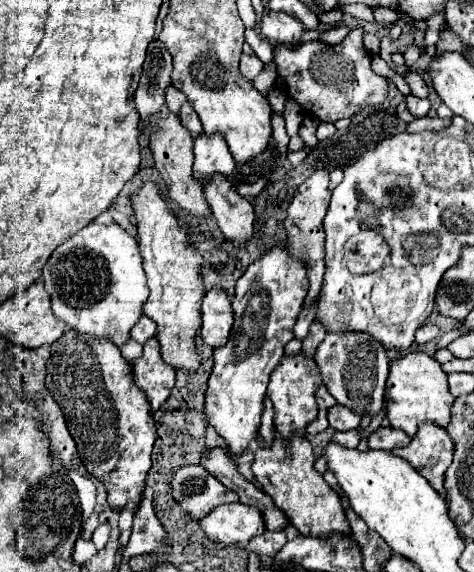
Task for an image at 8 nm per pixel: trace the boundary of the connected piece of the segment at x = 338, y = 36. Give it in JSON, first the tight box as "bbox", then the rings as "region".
{"bbox":[322,24,350,46],"region":[[[338,24],[338,26],[330,28],[326,34],[322,34],[322,40],[324,40],[326,44],[330,44],[330,46],[336,46],[336,44],[340,44],[340,42],[346,38],[348,32],[350,32],[350,28],[346,28],[344,24]]]}

